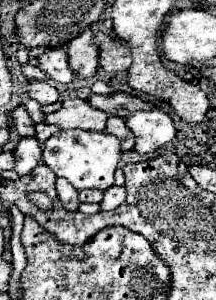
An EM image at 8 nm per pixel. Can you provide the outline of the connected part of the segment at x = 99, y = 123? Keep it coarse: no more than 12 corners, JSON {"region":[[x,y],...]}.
{"region":[[69,98],[47,122],[65,128],[103,130],[107,112],[83,98]]}

